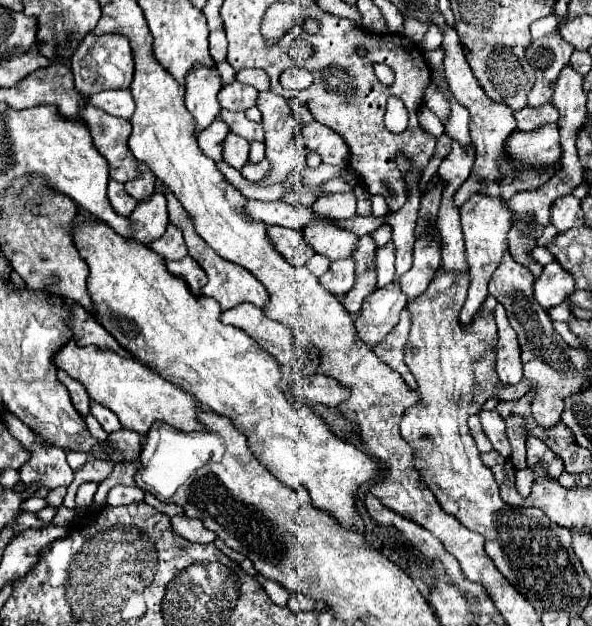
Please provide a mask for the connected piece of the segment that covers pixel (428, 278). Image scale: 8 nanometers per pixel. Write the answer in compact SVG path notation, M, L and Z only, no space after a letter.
M437 233L435 239L419 237L415 241L413 267L399 279L403 293L409 297L421 295L433 281L439 267L441 267L441 235Z

